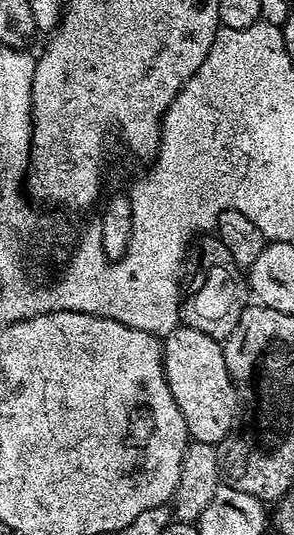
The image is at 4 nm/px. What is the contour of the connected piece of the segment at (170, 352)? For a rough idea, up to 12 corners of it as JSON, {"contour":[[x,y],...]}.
{"contour":[[185,324],[163,373],[190,440],[226,442],[239,391],[222,344]]}

